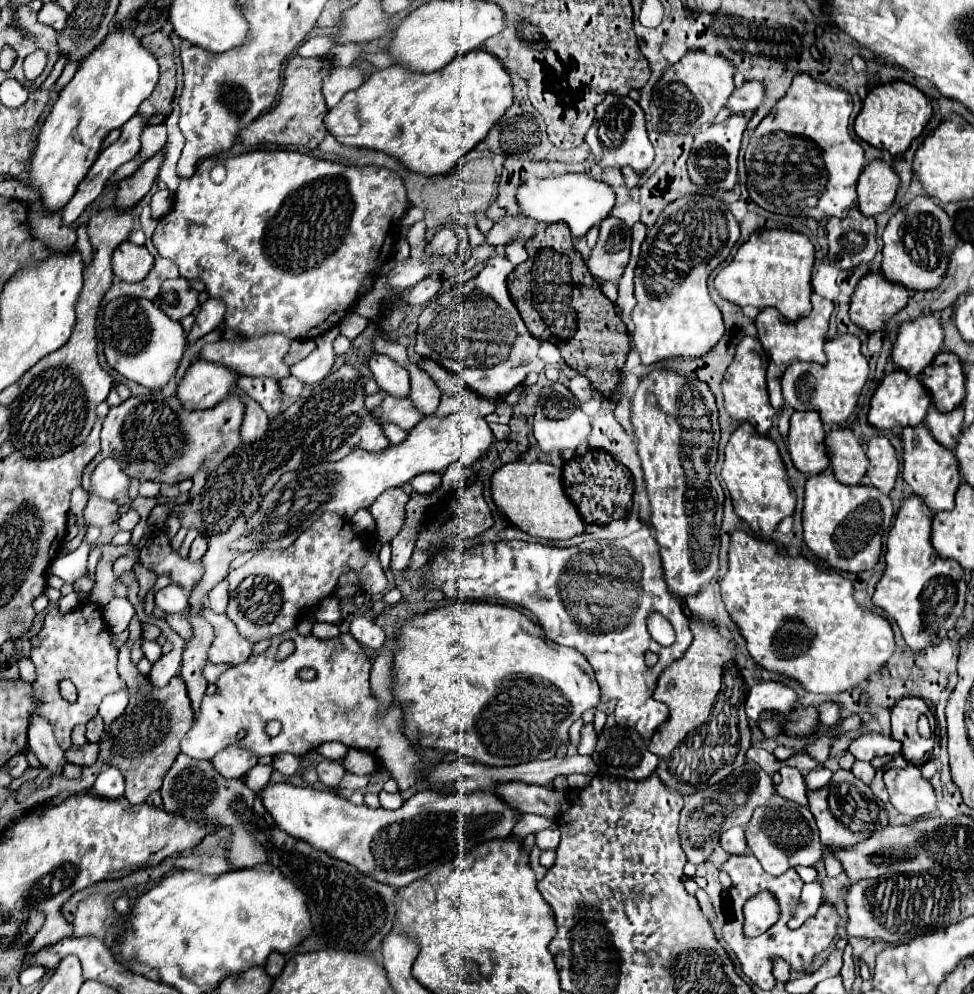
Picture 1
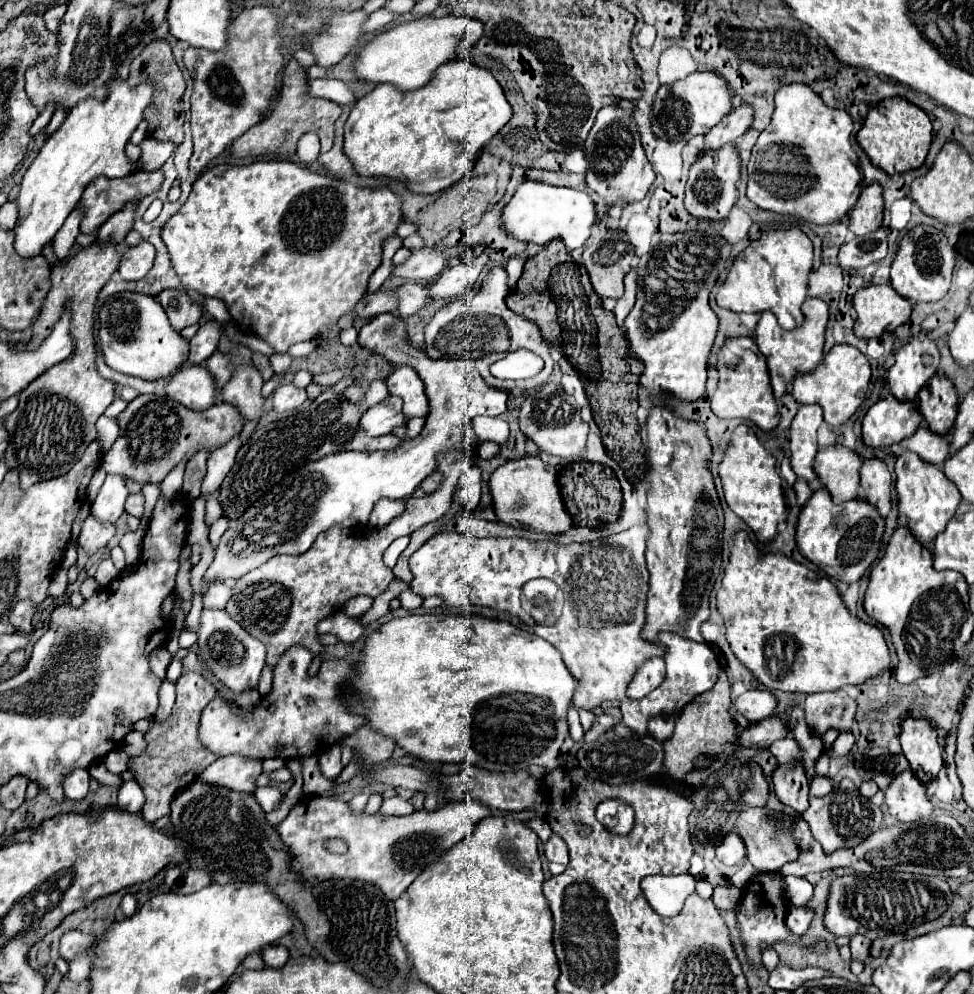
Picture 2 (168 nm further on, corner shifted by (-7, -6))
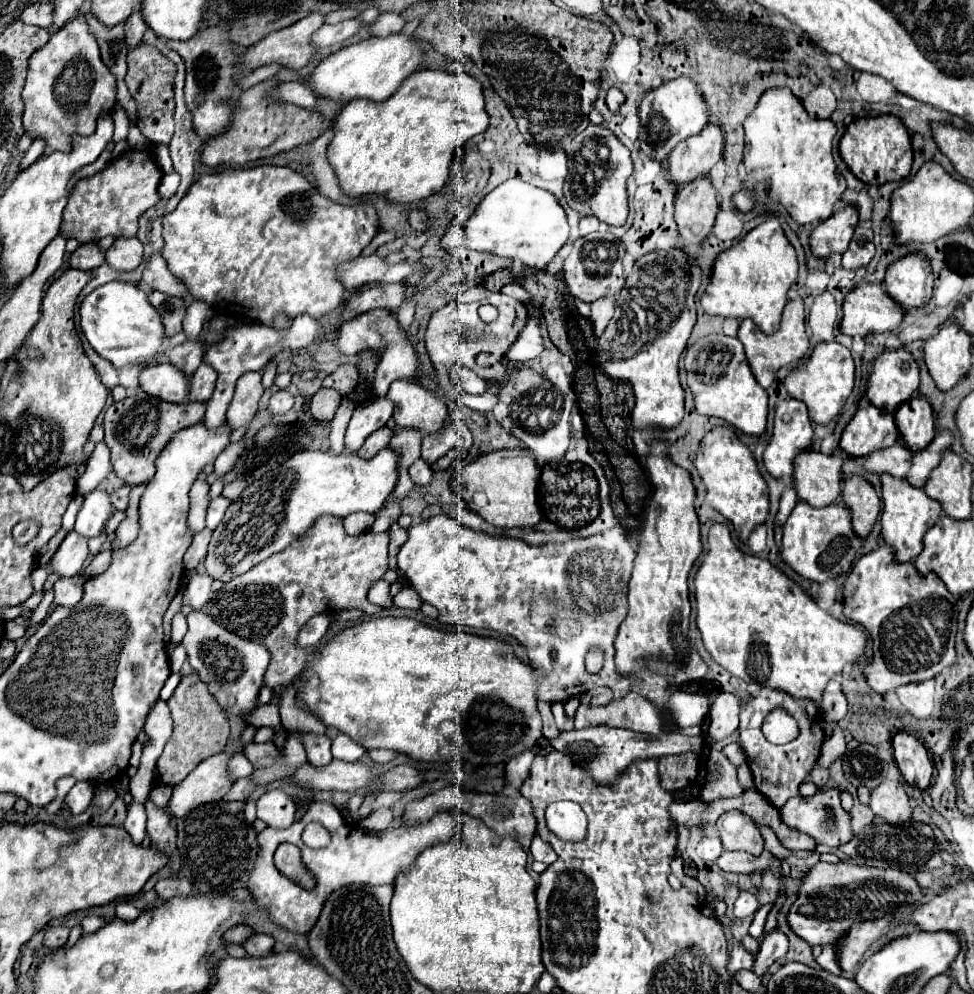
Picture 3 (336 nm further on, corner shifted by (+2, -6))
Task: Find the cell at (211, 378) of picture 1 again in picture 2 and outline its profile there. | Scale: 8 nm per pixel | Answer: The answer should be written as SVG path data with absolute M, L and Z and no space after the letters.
M186 365L168 379L166 393L192 411L204 411L214 405L216 385L204 365Z

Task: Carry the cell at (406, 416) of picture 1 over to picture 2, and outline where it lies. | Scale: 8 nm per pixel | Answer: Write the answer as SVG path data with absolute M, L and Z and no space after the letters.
M388 395L376 407L366 409L366 413L360 419L360 429L368 437L380 437L380 435L392 433L394 427L404 423L406 423L406 417L402 413L402 399L396 395Z

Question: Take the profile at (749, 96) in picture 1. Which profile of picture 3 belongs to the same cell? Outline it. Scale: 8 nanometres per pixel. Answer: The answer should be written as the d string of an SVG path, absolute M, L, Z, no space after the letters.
M707 125L699 135L679 143L669 155L669 173L675 185L683 185L703 173L709 173L717 163L725 147L723 129L719 125Z

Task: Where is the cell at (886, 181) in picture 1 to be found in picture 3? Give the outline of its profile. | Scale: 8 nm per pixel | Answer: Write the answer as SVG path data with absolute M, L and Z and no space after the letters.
M845 205L841 213L833 213L827 221L811 233L811 249L817 257L829 253L843 253L851 241L851 235L859 223L859 211L855 205Z

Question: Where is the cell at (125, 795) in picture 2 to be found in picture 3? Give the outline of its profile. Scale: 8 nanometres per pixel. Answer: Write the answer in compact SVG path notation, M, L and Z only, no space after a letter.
M131 801L127 805L127 819L123 823L127 833L133 837L135 843L141 843L145 837L145 807L139 801Z

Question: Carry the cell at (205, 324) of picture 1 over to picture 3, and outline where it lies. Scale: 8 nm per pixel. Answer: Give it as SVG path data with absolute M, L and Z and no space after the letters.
M189 339L167 351L169 361L177 369L185 371L185 375L195 373L195 369L203 363L203 355L205 355L205 345L201 341L189 341Z

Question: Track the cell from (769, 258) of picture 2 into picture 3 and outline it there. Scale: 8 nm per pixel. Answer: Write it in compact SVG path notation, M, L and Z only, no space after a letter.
M769 219L749 231L735 247L719 253L711 283L707 285L701 307L709 315L721 317L751 317L755 325L771 335L779 331L783 307L787 303L787 291L797 279L797 253L795 247L785 237L779 219Z

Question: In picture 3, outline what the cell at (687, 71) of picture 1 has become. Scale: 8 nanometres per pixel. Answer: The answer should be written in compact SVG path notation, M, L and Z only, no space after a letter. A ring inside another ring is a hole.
M677 77L645 93L639 105L639 117L641 117L641 133L639 133L641 149L643 153L647 153L657 161L663 161L677 143L685 141L691 135L697 135L709 123L705 99L689 77ZM663 123L667 123L667 139L663 139Z

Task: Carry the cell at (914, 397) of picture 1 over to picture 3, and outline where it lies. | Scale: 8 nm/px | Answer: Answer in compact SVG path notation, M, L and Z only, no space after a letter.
M867 405L849 421L841 437L841 449L851 457L867 457L869 453L891 447L897 441L899 429L893 413L885 413L875 405Z

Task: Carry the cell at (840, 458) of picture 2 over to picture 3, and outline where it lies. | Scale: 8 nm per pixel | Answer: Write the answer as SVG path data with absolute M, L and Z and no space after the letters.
M803 451L793 461L795 489L801 501L813 507L831 505L841 495L843 459L821 451Z

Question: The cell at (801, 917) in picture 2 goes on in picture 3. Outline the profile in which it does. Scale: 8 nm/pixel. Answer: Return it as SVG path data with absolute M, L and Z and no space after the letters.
M773 929L773 931L765 933L763 939L761 939L761 951L757 953L755 973L759 977L763 973L767 973L771 963L775 963L777 959L785 957L787 951L789 951L789 939L787 939L787 935L781 929Z

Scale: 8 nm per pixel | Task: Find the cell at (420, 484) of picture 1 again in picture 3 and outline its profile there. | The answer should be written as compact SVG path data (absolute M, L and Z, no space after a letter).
M417 459L411 467L409 467L409 477L415 485L429 485L431 479L433 479L433 471L431 467L423 461L423 459Z

